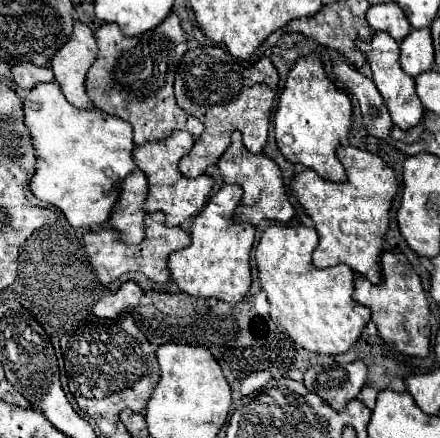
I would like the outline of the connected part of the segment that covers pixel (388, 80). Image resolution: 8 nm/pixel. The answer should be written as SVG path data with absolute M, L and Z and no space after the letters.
M374 32L372 40L370 42L362 42L360 44L360 50L366 54L366 60L372 68L372 80L376 84L376 88L380 90L388 110L390 110L390 118L392 122L398 126L398 128L412 128L416 126L422 116L424 116L424 106L422 102L418 100L416 96L416 90L414 90L414 78L408 76L402 68L400 68L400 62L398 62L398 42L390 36L390 34L384 34L384 32Z

